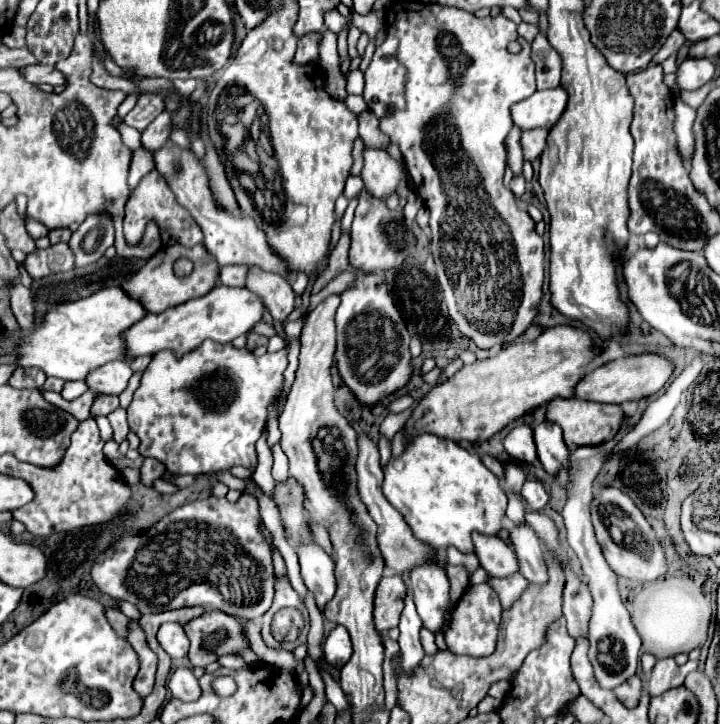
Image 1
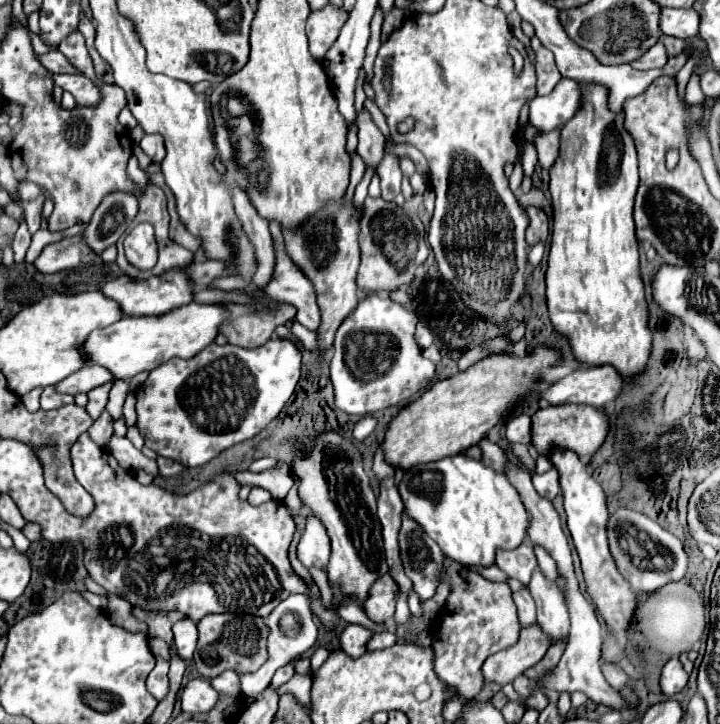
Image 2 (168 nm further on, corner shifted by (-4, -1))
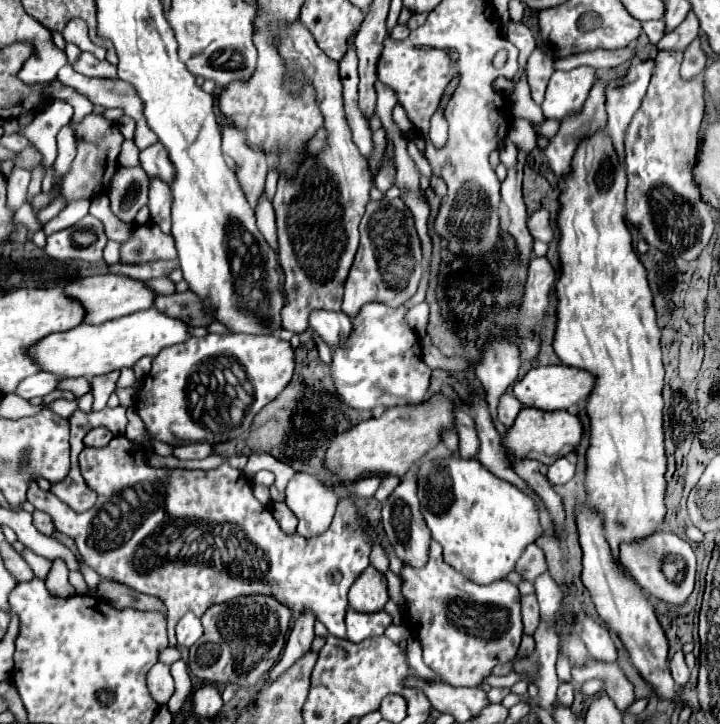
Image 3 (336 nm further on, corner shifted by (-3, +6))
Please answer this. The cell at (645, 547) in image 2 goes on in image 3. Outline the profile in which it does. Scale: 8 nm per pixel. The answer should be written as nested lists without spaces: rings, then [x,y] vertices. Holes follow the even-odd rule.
[[[655,530],[647,538],[621,544],[619,546],[619,562],[627,568],[627,572],[643,586],[643,590],[663,602],[669,604],[683,604],[695,586],[695,552],[689,542],[681,540],[679,536],[663,530]]]

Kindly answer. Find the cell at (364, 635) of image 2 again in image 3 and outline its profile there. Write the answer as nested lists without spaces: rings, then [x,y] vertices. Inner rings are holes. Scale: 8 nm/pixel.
[[[349,608],[345,616],[345,624],[347,624],[347,640],[363,642],[367,638],[381,636],[383,630],[391,624],[391,616],[385,610],[363,614],[363,612],[355,612]]]

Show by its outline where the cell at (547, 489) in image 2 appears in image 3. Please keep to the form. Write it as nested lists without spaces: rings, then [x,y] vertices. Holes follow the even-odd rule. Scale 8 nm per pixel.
[[[559,458],[557,462],[553,462],[547,470],[547,480],[553,484],[553,486],[559,486],[559,484],[567,484],[571,478],[573,478],[573,472],[575,472],[575,466],[569,464],[567,458]]]

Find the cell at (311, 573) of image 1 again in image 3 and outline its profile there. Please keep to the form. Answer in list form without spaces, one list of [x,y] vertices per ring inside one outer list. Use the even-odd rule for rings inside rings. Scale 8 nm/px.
[[[299,472],[289,484],[287,484],[287,500],[285,504],[293,510],[293,514],[299,520],[297,534],[303,538],[315,538],[323,534],[335,514],[337,496],[333,490],[325,484],[321,484],[317,478]]]

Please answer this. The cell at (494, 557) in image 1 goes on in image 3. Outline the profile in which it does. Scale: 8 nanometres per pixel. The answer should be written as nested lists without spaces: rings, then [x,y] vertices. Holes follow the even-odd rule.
[[[529,544],[521,558],[515,564],[515,572],[519,572],[525,580],[535,580],[539,574],[543,574],[547,570],[547,562],[545,562],[545,554],[543,550],[539,550],[537,544]]]

